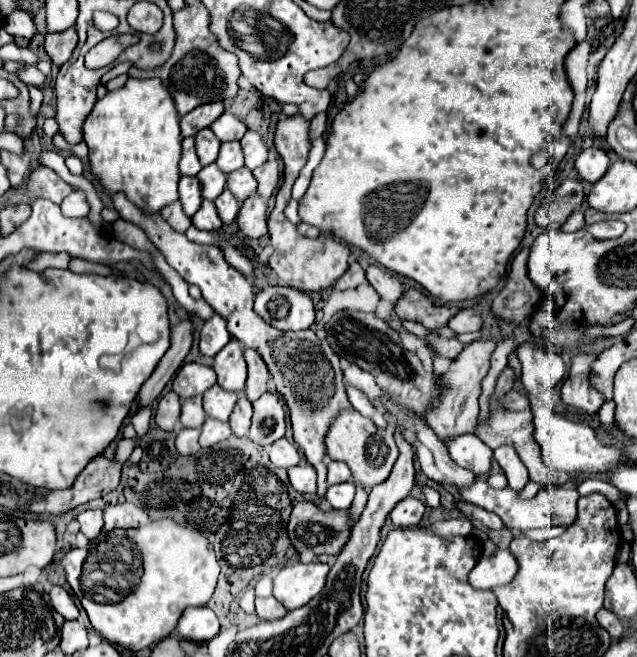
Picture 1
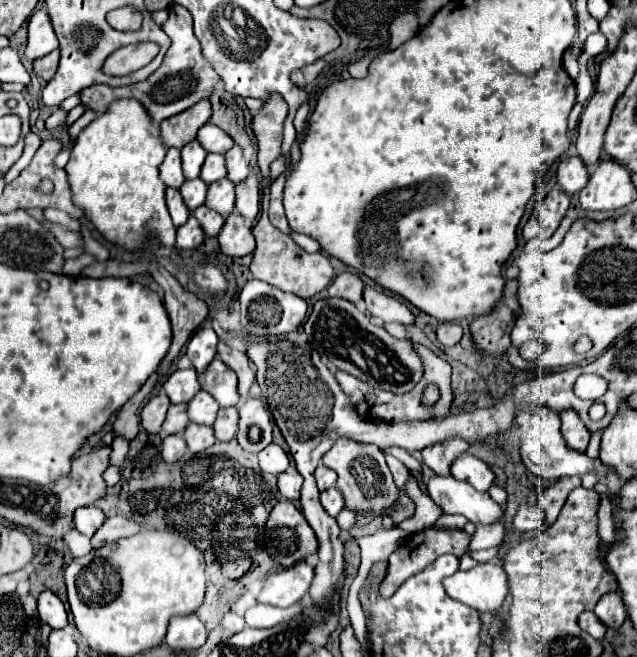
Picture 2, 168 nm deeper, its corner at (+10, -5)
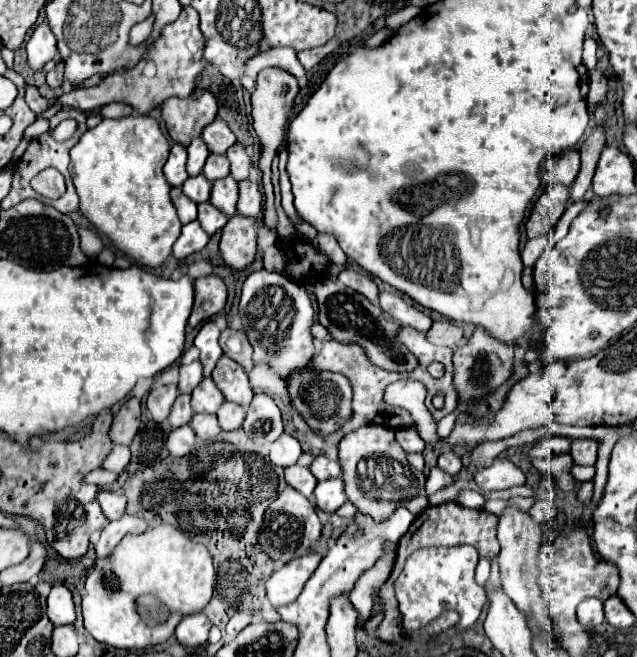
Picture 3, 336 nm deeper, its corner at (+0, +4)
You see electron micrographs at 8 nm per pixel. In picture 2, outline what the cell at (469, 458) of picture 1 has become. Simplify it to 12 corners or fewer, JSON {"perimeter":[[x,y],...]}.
{"perimeter":[[462,452],[450,474],[486,492],[494,474],[486,462]]}

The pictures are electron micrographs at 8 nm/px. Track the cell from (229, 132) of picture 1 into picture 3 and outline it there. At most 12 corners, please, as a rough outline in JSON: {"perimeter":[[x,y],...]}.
{"perimeter":[[214,119],[206,129],[204,143],[210,153],[224,155],[236,137],[230,127]]}

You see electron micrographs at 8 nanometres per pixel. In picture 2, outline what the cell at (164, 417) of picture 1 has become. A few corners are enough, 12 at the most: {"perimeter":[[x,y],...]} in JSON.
{"perimeter":[[166,394],[152,396],[140,420],[148,434],[162,430],[168,406]]}

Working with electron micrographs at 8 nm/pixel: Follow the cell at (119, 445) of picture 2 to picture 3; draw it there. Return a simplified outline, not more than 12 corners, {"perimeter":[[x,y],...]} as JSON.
{"perimeter":[[116,445],[100,469],[122,473],[128,465],[128,447]]}

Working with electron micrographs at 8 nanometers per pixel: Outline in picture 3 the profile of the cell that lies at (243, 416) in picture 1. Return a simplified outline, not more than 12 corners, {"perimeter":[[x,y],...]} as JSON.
{"perimeter":[[224,403],[218,423],[224,431],[242,427],[244,409],[236,403]]}

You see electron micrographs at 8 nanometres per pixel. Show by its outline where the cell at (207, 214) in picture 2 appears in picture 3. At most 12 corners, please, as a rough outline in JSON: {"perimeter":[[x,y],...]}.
{"perimeter":[[210,203],[198,205],[198,221],[208,235],[214,235],[228,221]]}

